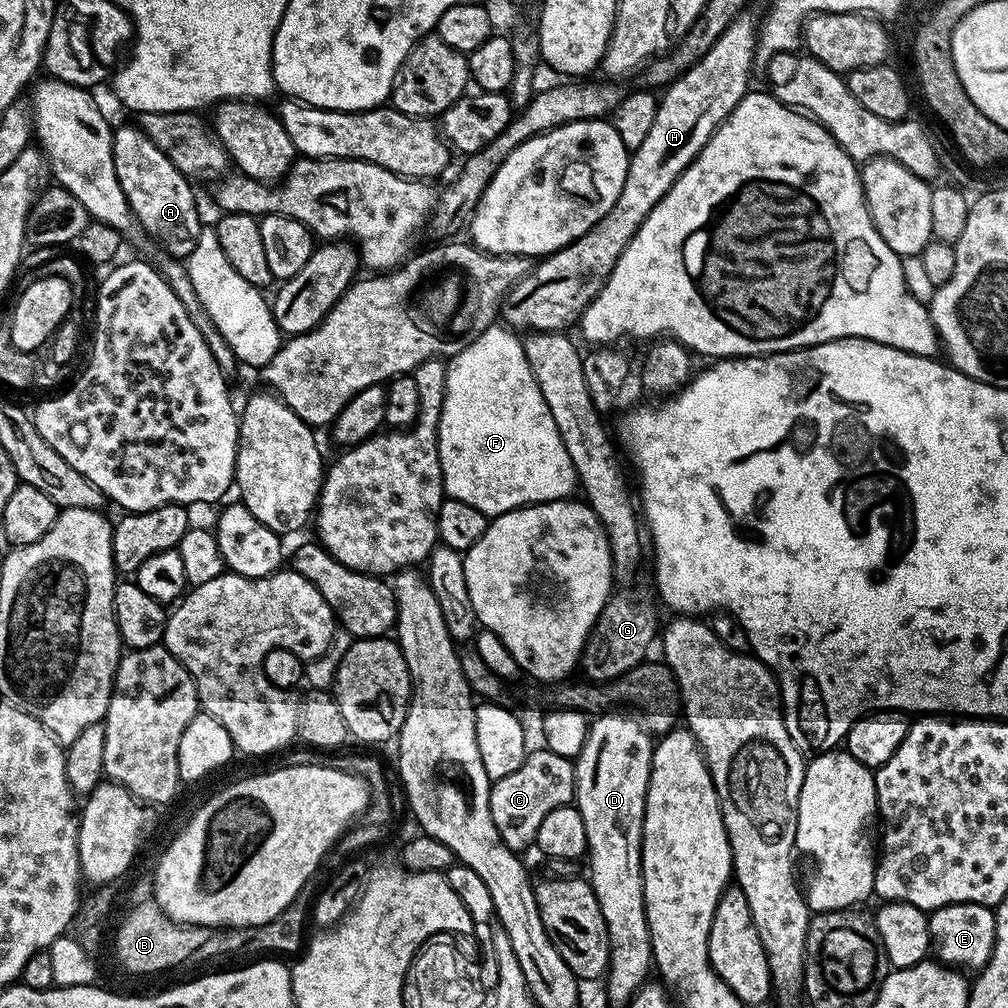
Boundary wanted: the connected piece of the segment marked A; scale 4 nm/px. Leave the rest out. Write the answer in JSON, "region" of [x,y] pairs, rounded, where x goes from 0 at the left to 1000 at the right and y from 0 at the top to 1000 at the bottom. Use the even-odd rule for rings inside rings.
{"region":[[[134,122],[123,123],[112,130],[111,148],[117,181],[142,233],[156,234],[168,255],[187,255],[193,248],[200,229],[194,194],[190,191],[191,180],[181,174],[177,165],[173,165],[173,161],[169,161],[169,157],[161,153],[161,149],[157,149],[157,145],[153,145],[153,141],[149,141],[147,134]]]}

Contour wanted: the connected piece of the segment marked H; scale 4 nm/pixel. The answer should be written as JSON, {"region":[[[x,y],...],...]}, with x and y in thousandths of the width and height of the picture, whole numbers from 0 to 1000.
{"region":[[[744,10],[734,12],[732,18],[716,30],[712,42],[696,54],[696,58],[688,65],[685,65],[676,75],[672,75],[666,83],[658,88],[654,96],[653,113],[649,113],[649,121],[641,133],[637,145],[626,148],[621,169],[621,181],[617,181],[617,192],[613,200],[593,221],[581,232],[577,232],[563,246],[557,246],[537,257],[521,274],[504,290],[499,302],[496,303],[496,313],[499,320],[509,327],[524,329],[560,329],[570,322],[575,313],[589,300],[589,296],[599,286],[605,276],[617,248],[629,236],[629,232],[637,224],[637,220],[653,204],[653,200],[666,188],[669,181],[690,160],[690,154],[700,145],[700,141],[710,132],[711,127],[727,109],[736,101],[744,90],[742,70],[748,67],[750,59],[750,38],[752,20]]]}

